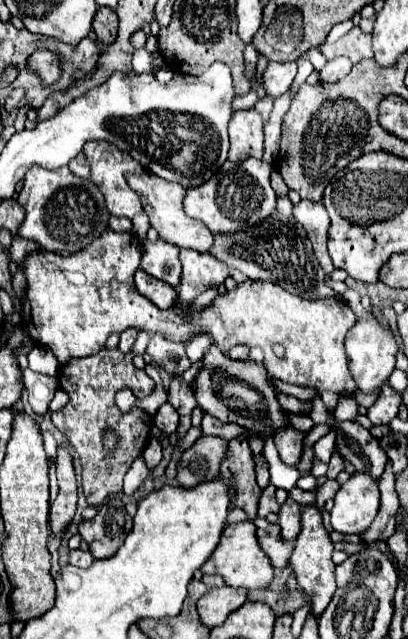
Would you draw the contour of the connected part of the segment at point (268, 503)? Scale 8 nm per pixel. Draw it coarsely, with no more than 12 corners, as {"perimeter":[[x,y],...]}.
{"perimeter":[[269,484],[259,500],[259,518],[279,514],[275,486]]}

